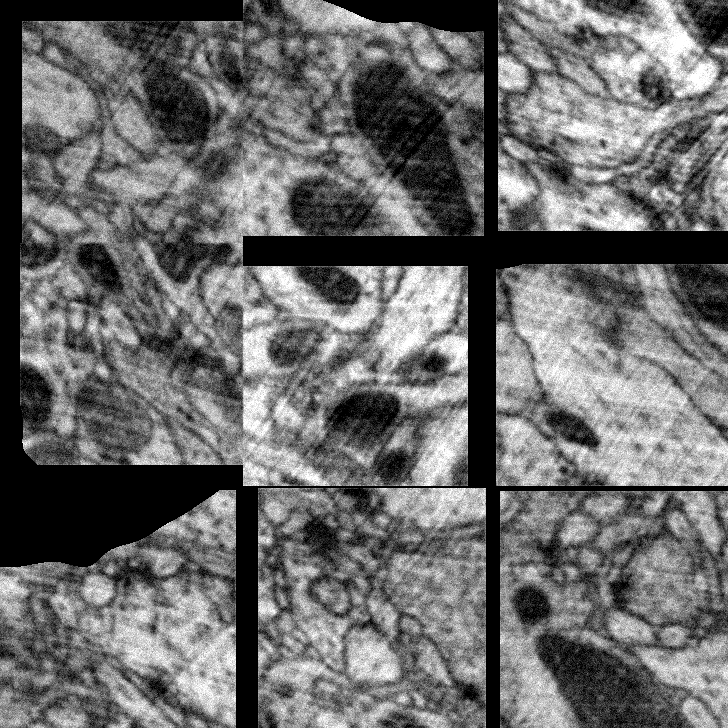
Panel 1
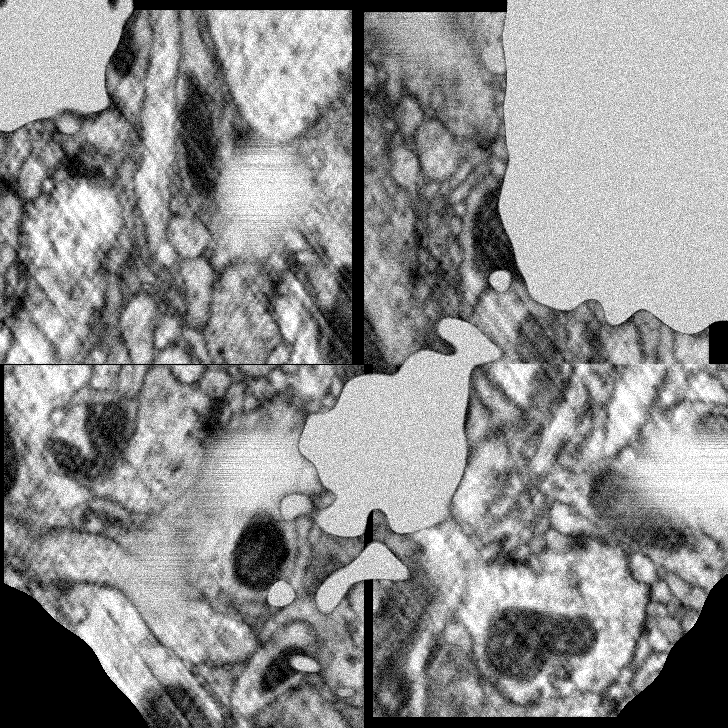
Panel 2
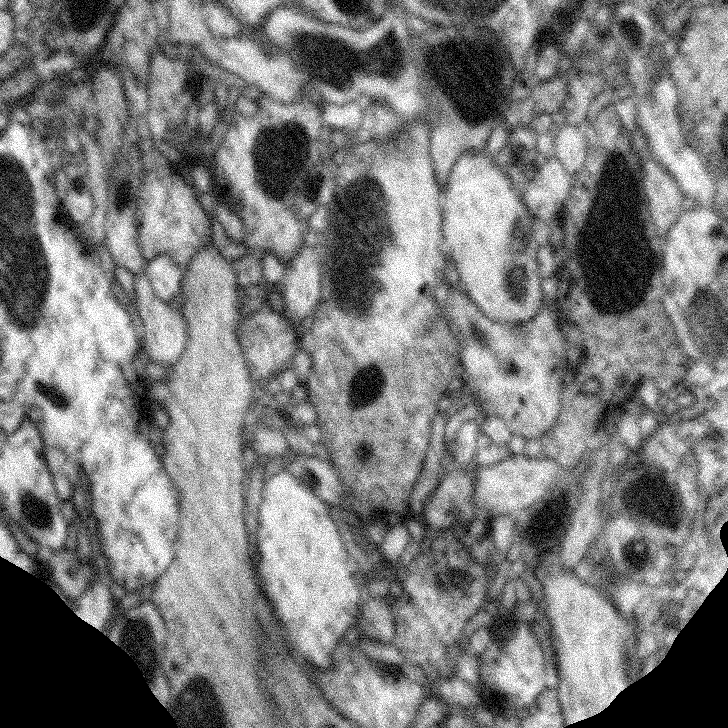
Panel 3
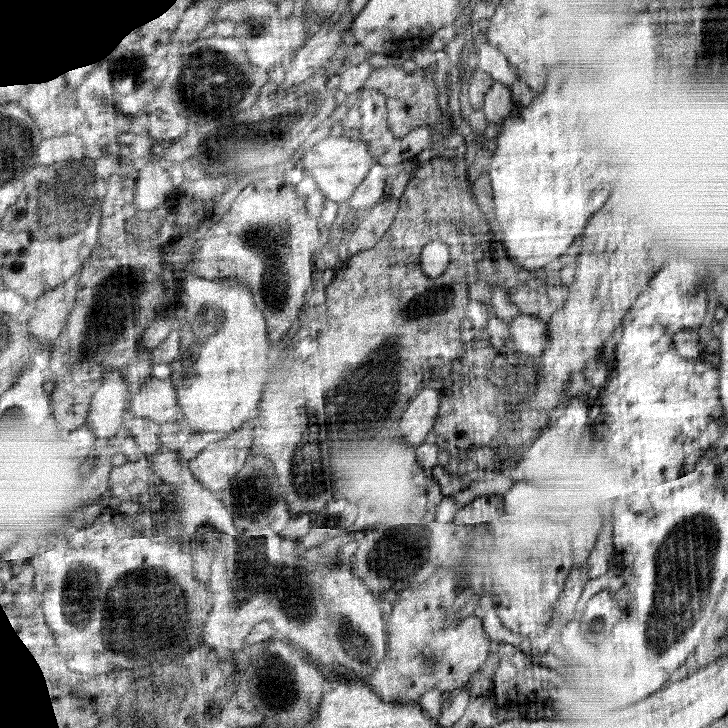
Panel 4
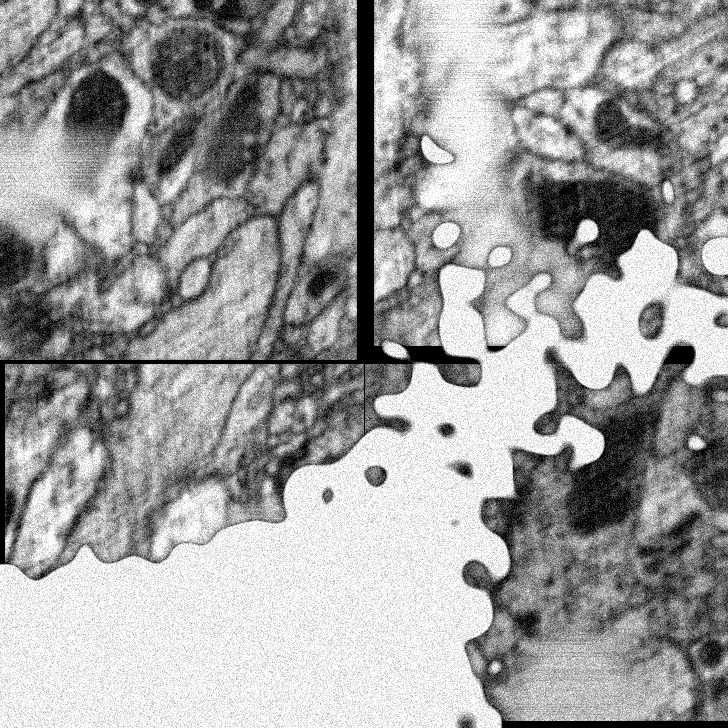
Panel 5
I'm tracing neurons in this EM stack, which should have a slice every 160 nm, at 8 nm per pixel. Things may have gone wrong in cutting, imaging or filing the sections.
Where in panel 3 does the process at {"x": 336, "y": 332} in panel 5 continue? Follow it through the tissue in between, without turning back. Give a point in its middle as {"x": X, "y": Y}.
{"x": 299, "y": 293}

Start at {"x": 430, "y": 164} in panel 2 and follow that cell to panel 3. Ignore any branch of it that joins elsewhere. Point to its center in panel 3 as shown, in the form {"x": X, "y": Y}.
{"x": 516, "y": 482}

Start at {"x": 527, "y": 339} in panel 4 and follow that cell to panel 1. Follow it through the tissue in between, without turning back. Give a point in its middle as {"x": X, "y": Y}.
{"x": 67, "y": 716}

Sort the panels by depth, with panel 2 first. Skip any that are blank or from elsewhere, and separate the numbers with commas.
2, 1, 4, 3, 5

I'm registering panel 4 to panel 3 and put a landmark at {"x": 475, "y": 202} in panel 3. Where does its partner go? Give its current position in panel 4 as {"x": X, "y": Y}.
{"x": 215, "y": 425}

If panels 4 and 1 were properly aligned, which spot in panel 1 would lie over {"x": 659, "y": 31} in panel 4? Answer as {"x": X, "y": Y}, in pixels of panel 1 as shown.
{"x": 562, "y": 334}

